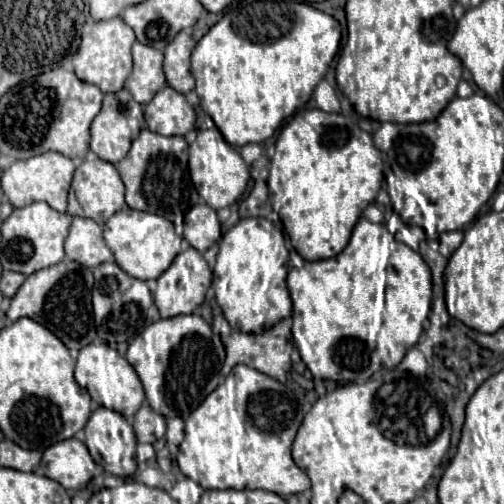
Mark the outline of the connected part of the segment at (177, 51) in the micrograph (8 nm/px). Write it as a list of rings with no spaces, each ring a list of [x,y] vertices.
[[[181,31],[165,47],[163,71],[165,71],[167,83],[183,95],[195,87],[195,79],[191,75],[191,51],[193,51],[193,47],[195,47],[195,41],[185,31]]]

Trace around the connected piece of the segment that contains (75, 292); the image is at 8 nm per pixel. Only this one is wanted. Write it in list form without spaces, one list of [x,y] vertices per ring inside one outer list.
[[[63,259],[61,263],[57,263],[49,269],[41,269],[25,279],[25,283],[19,287],[17,295],[11,299],[7,317],[9,317],[9,321],[29,317],[29,319],[41,323],[67,345],[67,349],[71,351],[71,357],[75,359],[79,349],[83,349],[85,345],[89,345],[97,339],[93,309],[91,309],[91,289],[93,289],[91,269],[79,265],[71,259]]]

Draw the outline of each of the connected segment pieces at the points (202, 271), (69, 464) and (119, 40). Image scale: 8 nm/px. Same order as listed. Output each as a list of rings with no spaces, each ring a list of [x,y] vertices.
[[[189,247],[183,253],[179,253],[175,257],[175,261],[171,263],[171,267],[157,279],[157,289],[153,293],[153,299],[155,299],[155,305],[161,313],[161,317],[193,313],[205,301],[205,293],[211,287],[211,279],[213,279],[211,269],[197,249]]]
[[[75,437],[51,445],[41,459],[41,473],[71,491],[83,491],[95,477],[95,467],[89,451]]]
[[[121,17],[97,21],[91,33],[81,39],[79,49],[73,55],[75,75],[85,83],[97,85],[103,93],[121,91],[131,73],[131,45],[133,43],[135,43],[135,33]]]

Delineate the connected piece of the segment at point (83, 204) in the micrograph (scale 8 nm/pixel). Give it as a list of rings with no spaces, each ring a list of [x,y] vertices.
[[[83,159],[73,175],[71,191],[69,191],[69,209],[67,213],[73,217],[89,217],[103,225],[113,213],[125,207],[125,185],[115,169],[115,165],[103,159]]]

